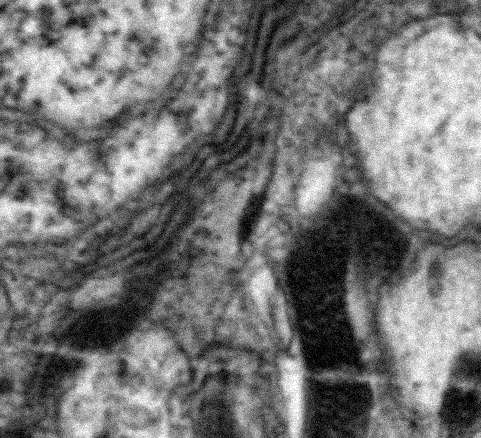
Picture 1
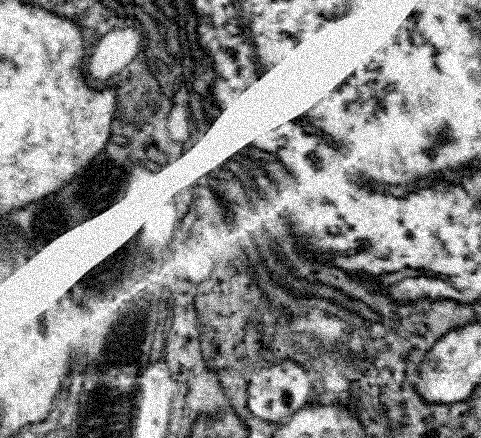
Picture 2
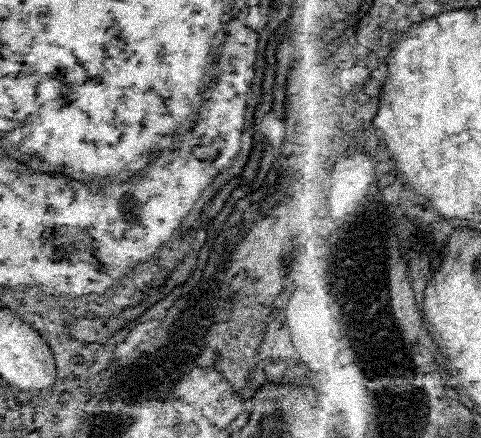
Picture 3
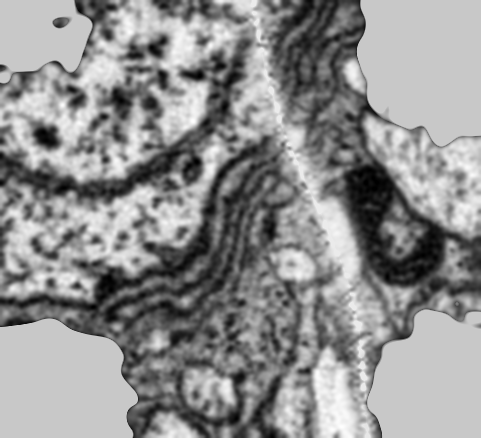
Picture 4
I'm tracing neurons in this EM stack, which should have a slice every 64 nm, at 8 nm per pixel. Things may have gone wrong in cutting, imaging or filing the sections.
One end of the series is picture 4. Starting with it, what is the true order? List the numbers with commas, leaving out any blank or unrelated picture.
4, 2, 1, 3

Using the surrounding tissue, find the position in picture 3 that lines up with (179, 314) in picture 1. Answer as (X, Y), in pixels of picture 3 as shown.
(227, 359)

